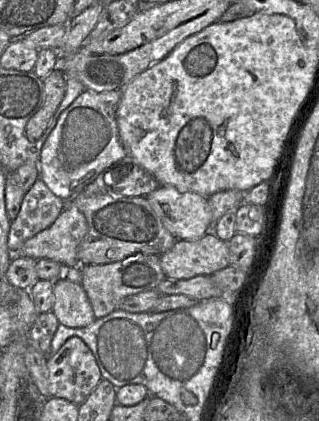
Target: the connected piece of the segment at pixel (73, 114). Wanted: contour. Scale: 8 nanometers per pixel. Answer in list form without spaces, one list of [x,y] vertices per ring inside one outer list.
[[[86,89],[60,114],[42,146],[39,177],[64,201],[71,200],[104,169],[127,155],[116,120],[120,100],[121,90],[96,92]]]

